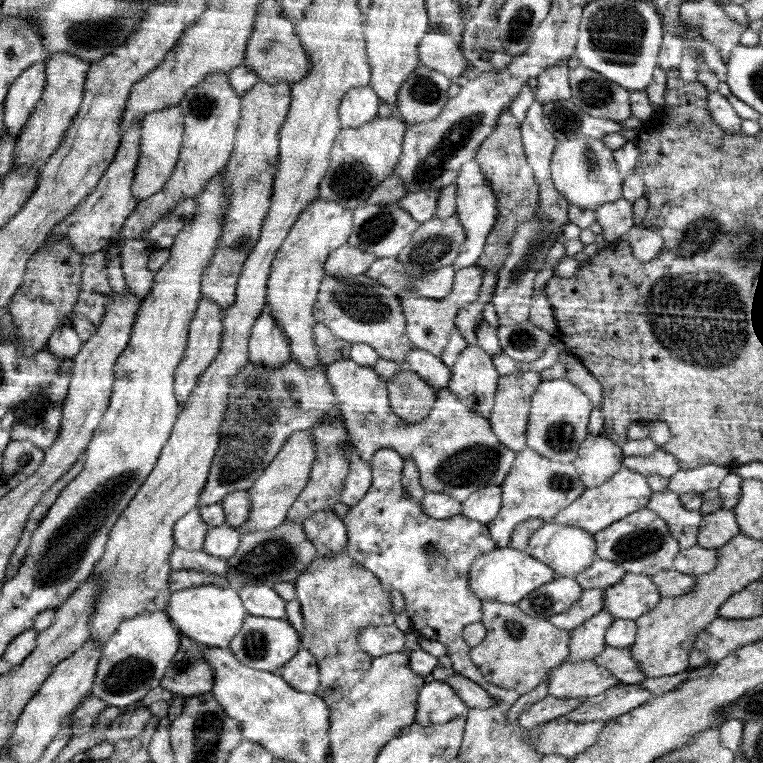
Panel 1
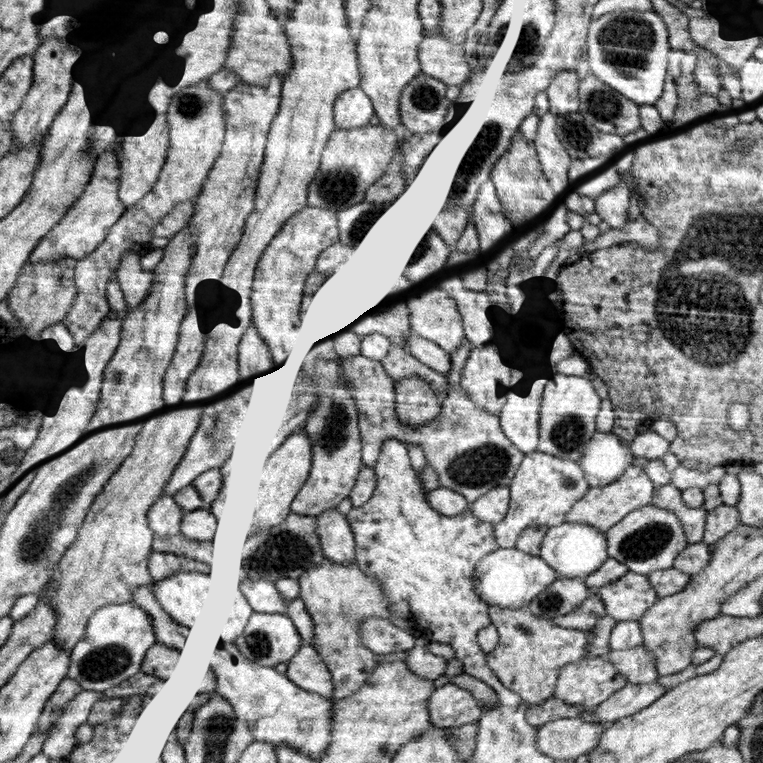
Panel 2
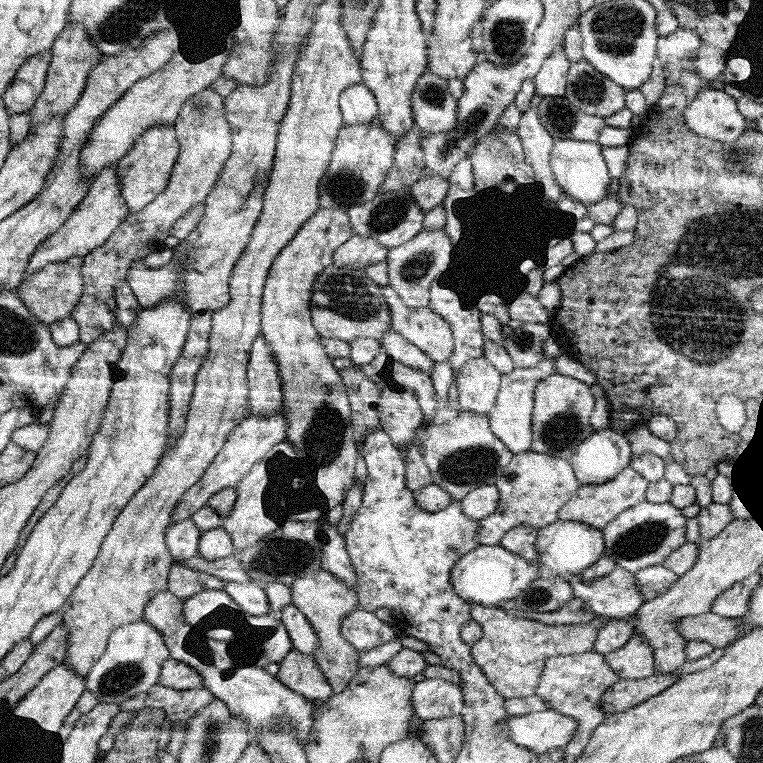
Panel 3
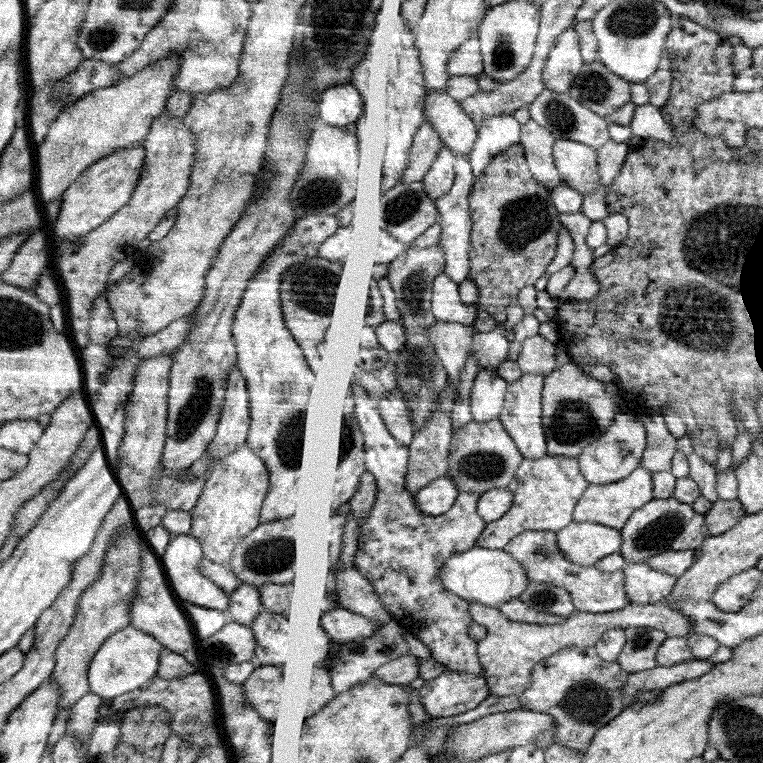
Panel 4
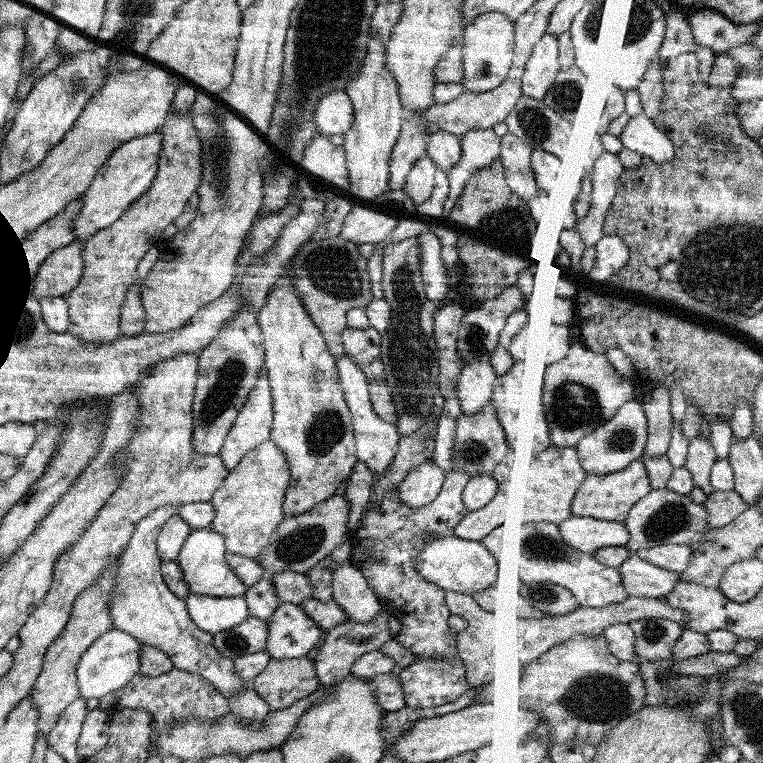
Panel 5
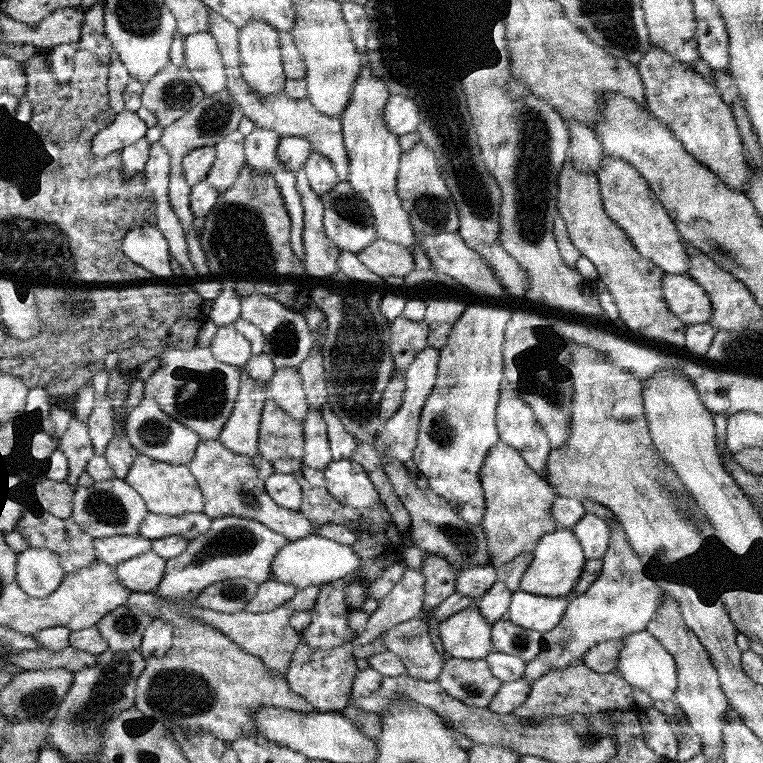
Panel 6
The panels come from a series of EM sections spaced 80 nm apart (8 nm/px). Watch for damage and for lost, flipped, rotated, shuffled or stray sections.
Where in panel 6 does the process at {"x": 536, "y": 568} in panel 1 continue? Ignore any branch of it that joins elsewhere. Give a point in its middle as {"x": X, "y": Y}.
{"x": 313, "y": 560}

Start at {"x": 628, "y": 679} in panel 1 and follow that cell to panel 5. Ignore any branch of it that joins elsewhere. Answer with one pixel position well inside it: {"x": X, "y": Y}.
{"x": 653, "y": 638}

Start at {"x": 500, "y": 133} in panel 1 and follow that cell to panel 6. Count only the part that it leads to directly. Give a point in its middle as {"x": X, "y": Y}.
{"x": 247, "y": 239}

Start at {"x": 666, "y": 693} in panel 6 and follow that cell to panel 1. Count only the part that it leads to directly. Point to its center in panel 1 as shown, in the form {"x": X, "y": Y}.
{"x": 133, "y": 662}

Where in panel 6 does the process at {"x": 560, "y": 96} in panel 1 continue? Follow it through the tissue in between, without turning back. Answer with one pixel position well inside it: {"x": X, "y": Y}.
{"x": 203, "y": 57}

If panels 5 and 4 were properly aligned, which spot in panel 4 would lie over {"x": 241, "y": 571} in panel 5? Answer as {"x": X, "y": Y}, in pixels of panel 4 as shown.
{"x": 218, "y": 580}

